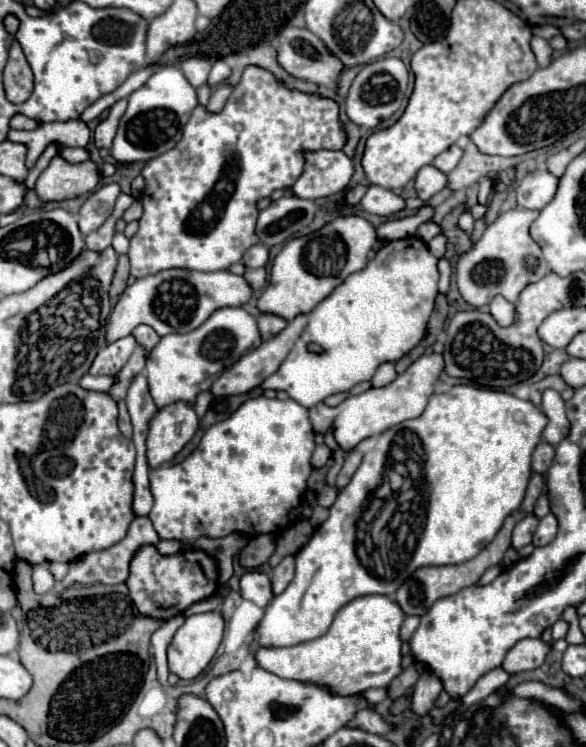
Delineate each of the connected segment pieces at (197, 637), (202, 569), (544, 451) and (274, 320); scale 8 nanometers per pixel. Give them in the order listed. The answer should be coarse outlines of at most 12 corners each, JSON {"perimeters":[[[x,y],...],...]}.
{"perimeters":[[[222,611],[190,615],[168,647],[168,667],[196,679],[222,641]],[[146,545],[126,585],[140,613],[166,621],[218,589],[198,549]],[[538,443],[532,471],[544,475],[552,465],[554,447]],[[260,313],[258,329],[262,339],[284,329],[286,319]]]}

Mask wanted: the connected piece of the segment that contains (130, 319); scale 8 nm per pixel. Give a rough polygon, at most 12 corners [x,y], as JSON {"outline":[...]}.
{"outline":[[168,269],[126,287],[108,341],[200,327],[252,289],[228,271]]}

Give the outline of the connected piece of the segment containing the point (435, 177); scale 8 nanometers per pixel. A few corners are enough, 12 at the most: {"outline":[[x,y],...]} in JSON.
{"outline":[[434,165],[416,175],[416,193],[422,201],[440,193],[448,177]]}

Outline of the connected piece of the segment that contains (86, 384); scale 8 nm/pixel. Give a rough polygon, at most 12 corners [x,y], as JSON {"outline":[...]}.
{"outline":[[84,375],[80,387],[108,391],[116,383],[114,375]]}

